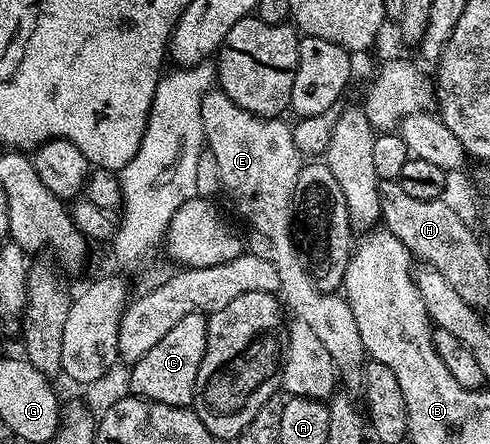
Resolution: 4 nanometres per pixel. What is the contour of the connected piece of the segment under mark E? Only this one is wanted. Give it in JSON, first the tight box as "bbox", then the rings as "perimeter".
{"bbox":[200,90,368,393],"perimeter":[[[212,90],[206,95],[200,106],[200,118],[204,122],[205,147],[216,158],[221,191],[230,195],[235,210],[251,224],[249,227],[272,242],[272,260],[276,274],[280,274],[278,292],[281,303],[289,311],[291,308],[297,319],[308,322],[324,350],[328,350],[341,383],[343,380],[351,388],[351,393],[361,393],[362,374],[368,357],[364,342],[360,342],[356,318],[352,318],[352,310],[345,298],[322,292],[314,285],[294,244],[292,194],[296,190],[296,178],[304,156],[294,141],[293,127],[289,123],[286,125],[285,119],[257,116],[236,106],[236,102],[221,90]]]}

